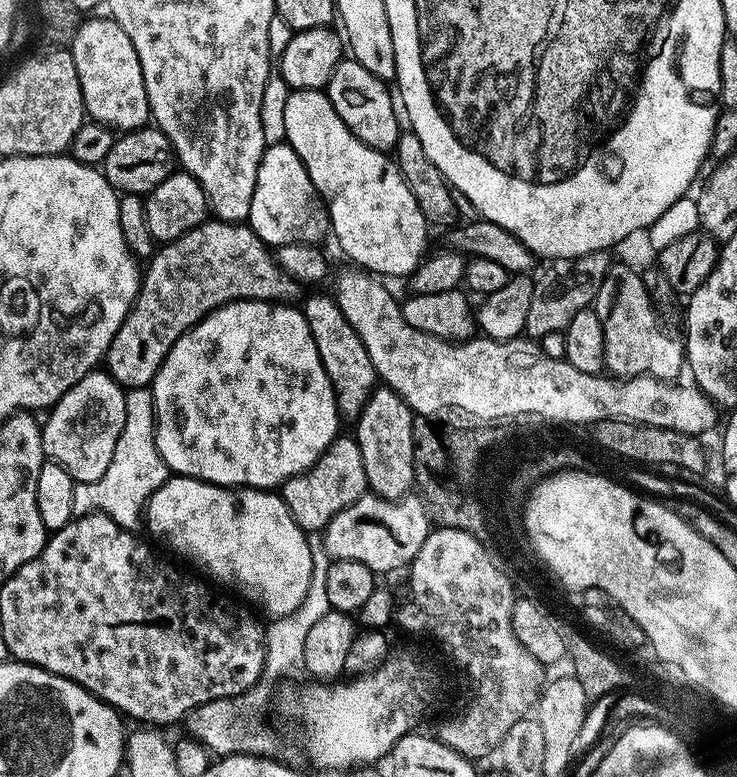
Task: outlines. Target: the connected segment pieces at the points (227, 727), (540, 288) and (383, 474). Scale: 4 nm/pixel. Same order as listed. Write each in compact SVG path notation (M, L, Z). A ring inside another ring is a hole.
M320 532L308 533L308 545L312 555L312 577L310 590L306 590L306 598L302 598L302 606L285 616L277 616L264 629L264 669L260 680L241 696L227 696L218 698L214 702L206 702L194 710L190 710L186 717L188 724L187 735L191 739L203 744L209 753L221 756L263 756L272 758L277 755L280 740L268 729L264 715L268 712L268 703L273 703L274 689L291 674L295 668L299 669L304 662L306 650L306 634L318 623L322 614L330 611L330 597L326 595L326 570L330 557L324 548L324 537Z
M602 251L582 254L578 258L551 261L545 267L548 269L532 284L530 311L526 314L524 332L532 338L563 332L574 314L578 314L595 301L610 267L608 256L607 251Z
M377 386L368 395L368 401L364 403L354 424L354 438L361 451L369 491L384 500L398 500L407 495L415 483L413 446L416 422L412 409L394 389Z

